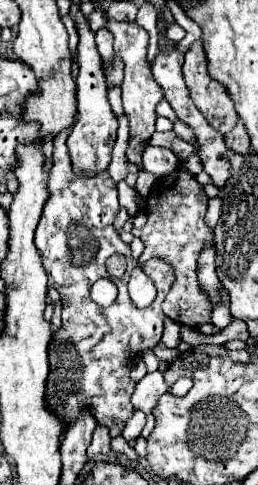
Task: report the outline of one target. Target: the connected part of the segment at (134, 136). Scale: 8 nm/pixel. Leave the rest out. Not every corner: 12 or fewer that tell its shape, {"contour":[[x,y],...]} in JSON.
{"contour":[[109,22],[115,54],[125,62],[123,108],[129,118],[127,158],[155,132],[161,88],[147,62],[149,34],[139,24]]}

